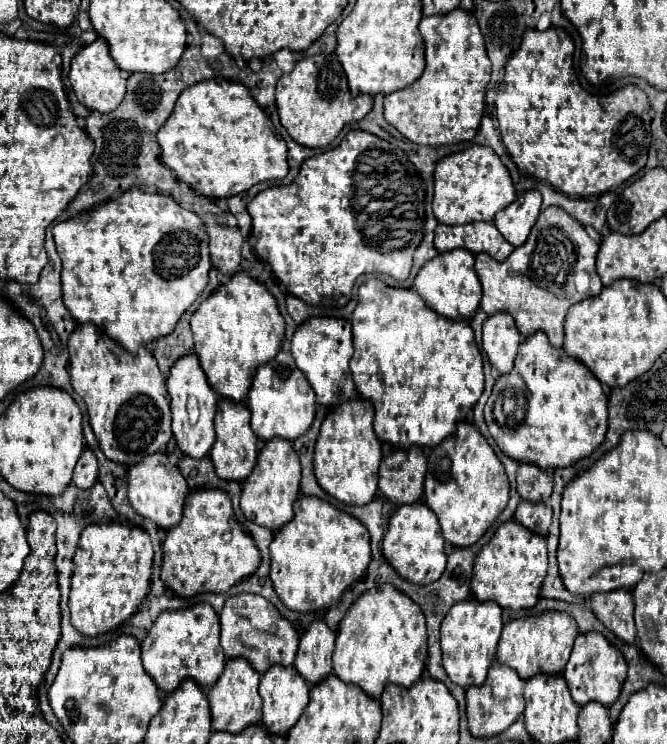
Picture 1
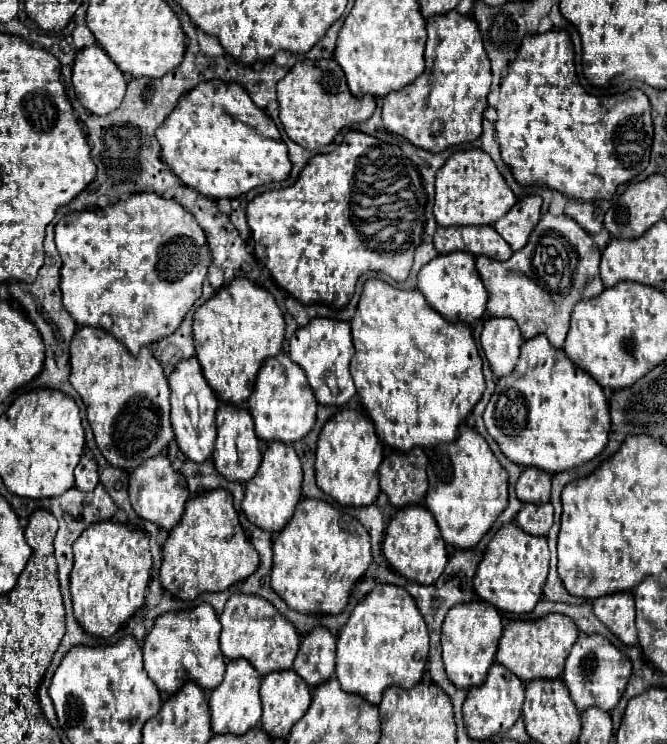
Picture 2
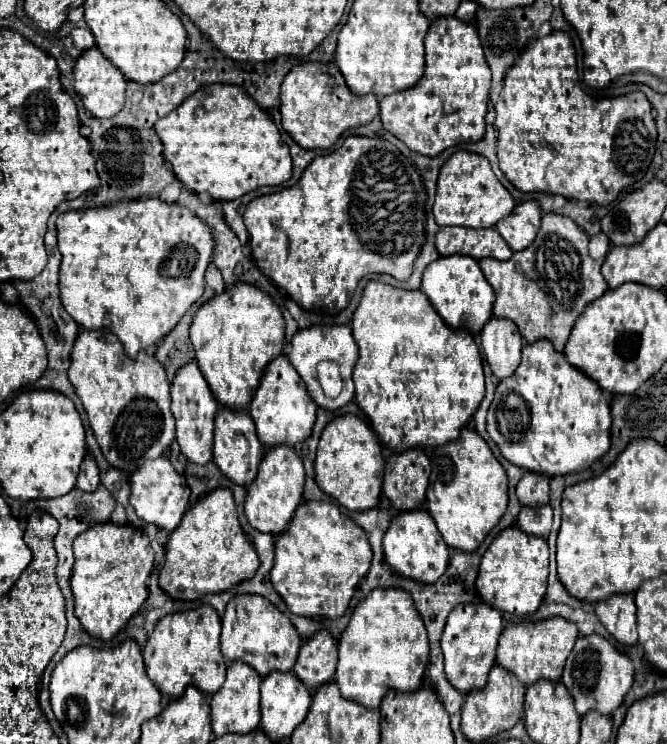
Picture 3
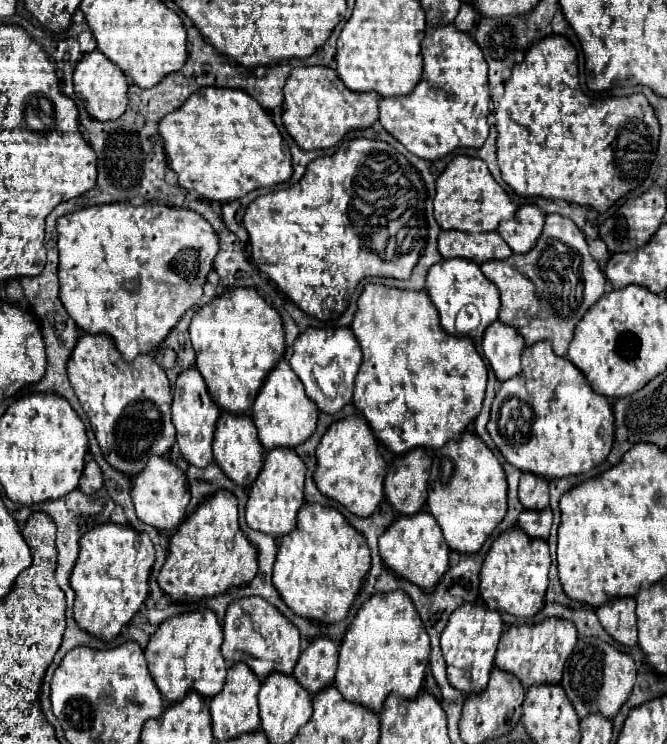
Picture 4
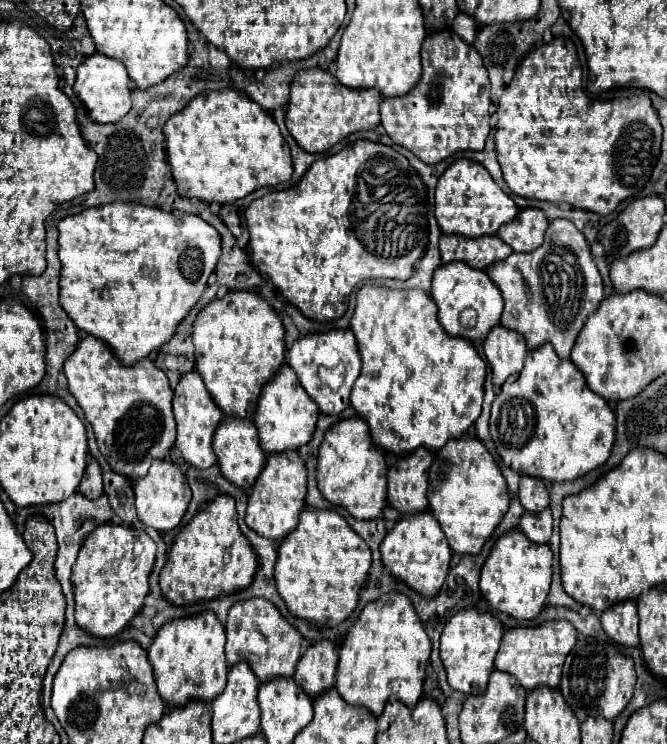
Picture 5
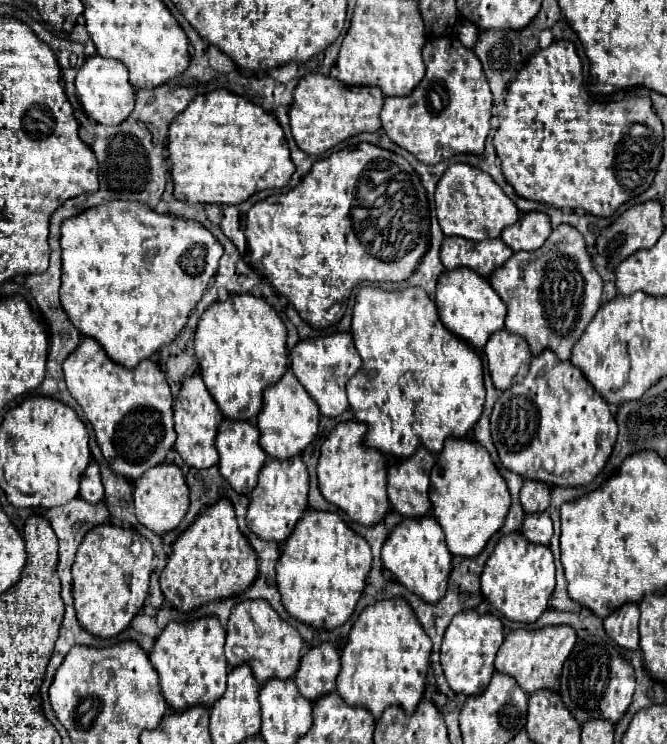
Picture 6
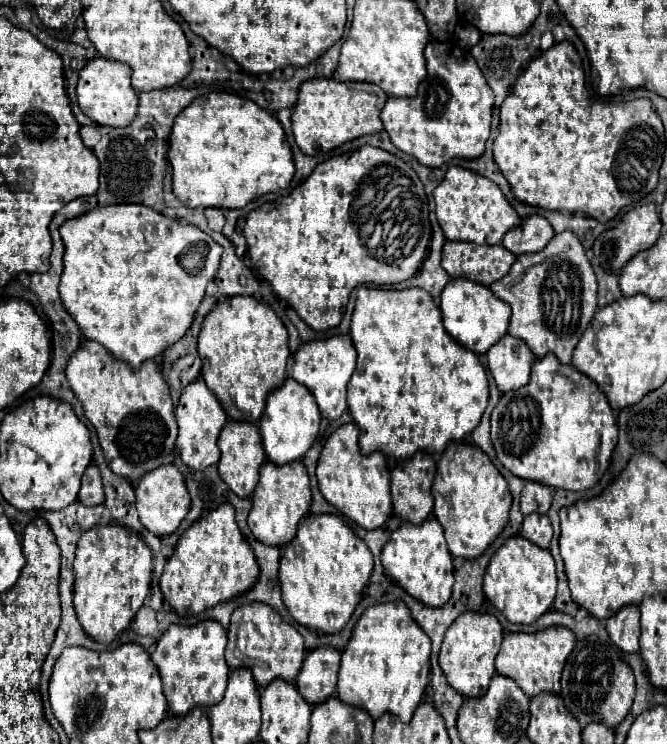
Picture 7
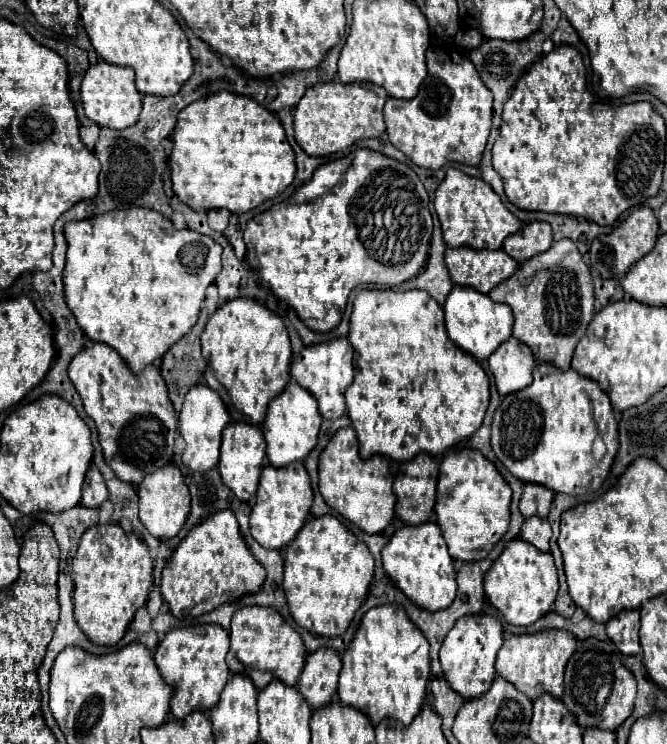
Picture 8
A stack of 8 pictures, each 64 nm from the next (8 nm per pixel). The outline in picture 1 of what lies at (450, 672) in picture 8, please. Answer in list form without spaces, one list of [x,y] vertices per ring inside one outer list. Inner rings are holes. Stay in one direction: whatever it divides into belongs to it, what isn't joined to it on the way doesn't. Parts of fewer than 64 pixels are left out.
[[[474,598],[454,604],[440,624],[442,662],[450,680],[462,688],[484,684],[486,672],[496,658],[496,644],[502,632],[502,608],[498,604],[482,604]]]

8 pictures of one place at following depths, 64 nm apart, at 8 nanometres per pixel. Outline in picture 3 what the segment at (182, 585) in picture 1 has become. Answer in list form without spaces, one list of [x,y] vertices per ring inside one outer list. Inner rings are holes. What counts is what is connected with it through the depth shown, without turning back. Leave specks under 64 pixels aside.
[[[216,488],[194,502],[178,528],[170,534],[164,568],[160,570],[160,588],[174,600],[198,600],[252,578],[258,566],[258,554],[238,522],[232,492]]]

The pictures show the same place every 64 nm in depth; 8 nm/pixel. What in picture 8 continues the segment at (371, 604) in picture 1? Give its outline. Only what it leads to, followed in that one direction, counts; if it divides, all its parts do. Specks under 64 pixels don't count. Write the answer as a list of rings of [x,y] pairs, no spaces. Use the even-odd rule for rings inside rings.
[[[400,604],[374,606],[364,614],[342,656],[338,698],[342,704],[366,712],[372,724],[378,724],[382,718],[396,718],[408,726],[422,708],[428,678],[430,656],[426,636],[422,636]]]

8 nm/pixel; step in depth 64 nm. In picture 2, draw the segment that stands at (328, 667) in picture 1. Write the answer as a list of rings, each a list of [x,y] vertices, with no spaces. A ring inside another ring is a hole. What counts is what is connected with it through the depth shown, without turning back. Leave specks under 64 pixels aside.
[[[316,626],[300,642],[298,656],[294,660],[294,670],[308,686],[318,686],[334,674],[334,656],[336,656],[336,638],[328,628]]]

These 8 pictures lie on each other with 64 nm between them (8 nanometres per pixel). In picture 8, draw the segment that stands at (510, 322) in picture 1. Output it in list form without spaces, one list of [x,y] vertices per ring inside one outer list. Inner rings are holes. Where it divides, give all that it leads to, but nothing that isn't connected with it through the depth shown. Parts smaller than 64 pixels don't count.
[[[512,336],[492,352],[492,356],[488,358],[488,364],[494,374],[498,392],[506,396],[530,384],[536,358],[526,344],[522,344]]]

